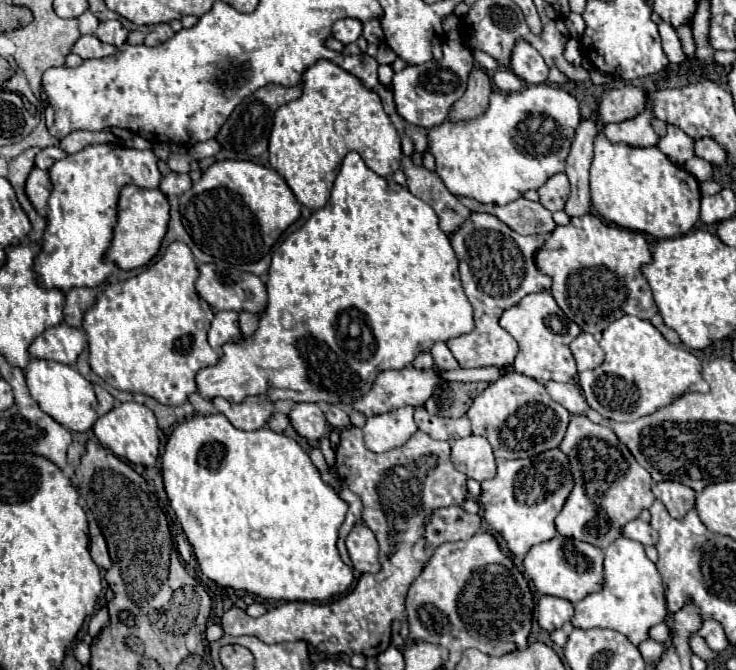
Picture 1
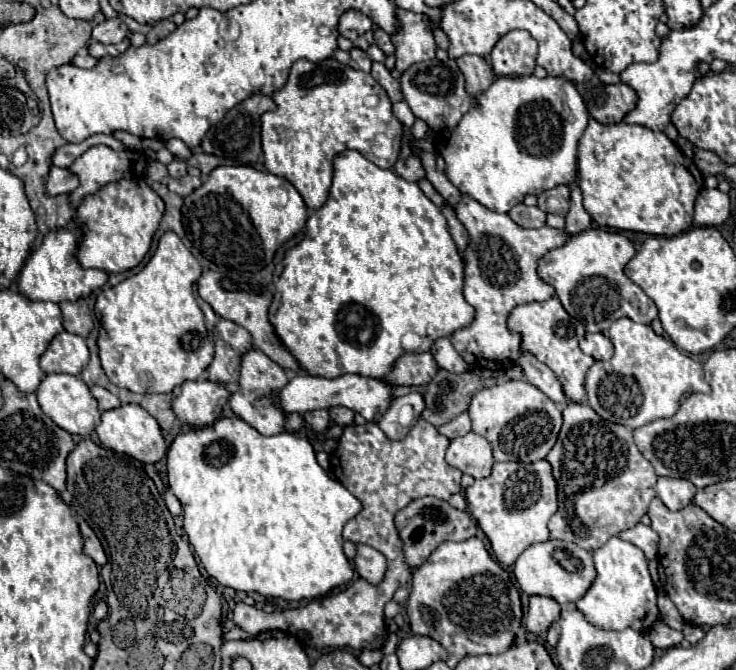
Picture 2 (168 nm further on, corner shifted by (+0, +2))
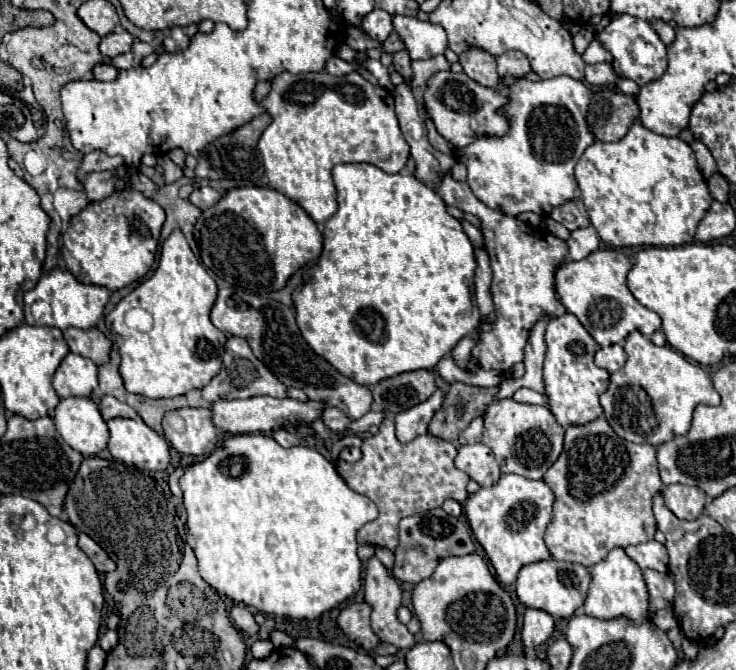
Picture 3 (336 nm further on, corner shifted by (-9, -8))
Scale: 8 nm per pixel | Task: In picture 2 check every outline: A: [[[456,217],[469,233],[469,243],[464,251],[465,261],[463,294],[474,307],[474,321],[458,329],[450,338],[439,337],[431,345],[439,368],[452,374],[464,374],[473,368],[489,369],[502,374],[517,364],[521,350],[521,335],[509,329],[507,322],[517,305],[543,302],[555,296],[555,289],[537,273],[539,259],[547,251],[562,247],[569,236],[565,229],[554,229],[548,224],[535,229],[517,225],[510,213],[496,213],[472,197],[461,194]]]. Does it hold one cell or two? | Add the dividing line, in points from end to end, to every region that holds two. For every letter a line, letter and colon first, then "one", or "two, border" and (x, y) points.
A: two, border (450, 338), (449, 341), (453, 348), (470, 368)

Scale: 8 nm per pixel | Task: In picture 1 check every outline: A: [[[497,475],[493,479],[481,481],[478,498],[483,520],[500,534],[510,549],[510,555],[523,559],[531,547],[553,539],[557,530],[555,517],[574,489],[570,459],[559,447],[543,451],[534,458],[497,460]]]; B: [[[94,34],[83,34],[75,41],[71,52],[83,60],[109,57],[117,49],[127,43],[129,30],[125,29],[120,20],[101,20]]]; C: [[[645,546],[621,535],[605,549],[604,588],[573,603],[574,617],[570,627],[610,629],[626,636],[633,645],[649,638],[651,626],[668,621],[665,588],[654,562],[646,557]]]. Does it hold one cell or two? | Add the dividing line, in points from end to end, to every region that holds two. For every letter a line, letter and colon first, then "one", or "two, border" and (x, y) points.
A: one
B: two, border (93, 34), (102, 41), (118, 48)
C: one

